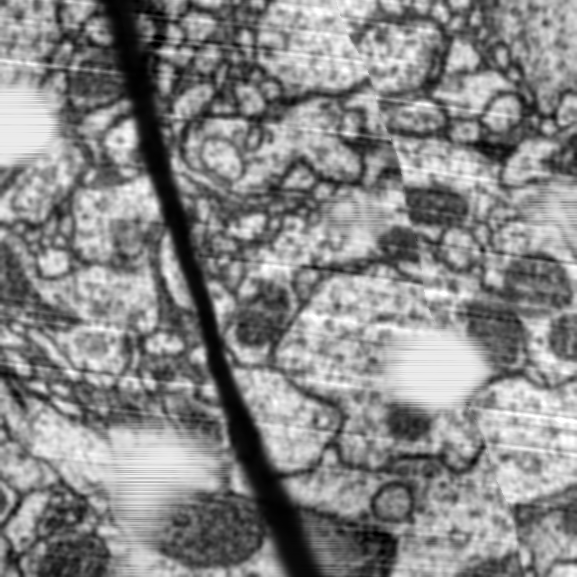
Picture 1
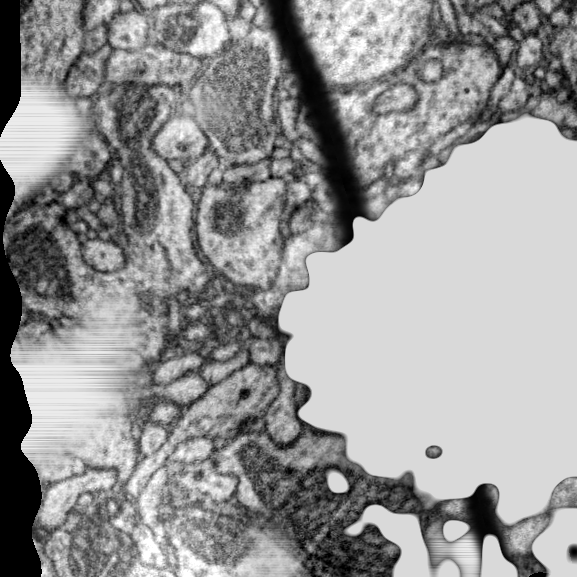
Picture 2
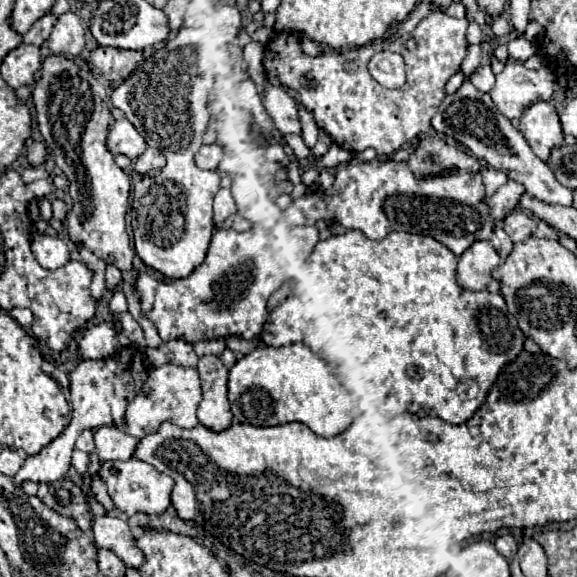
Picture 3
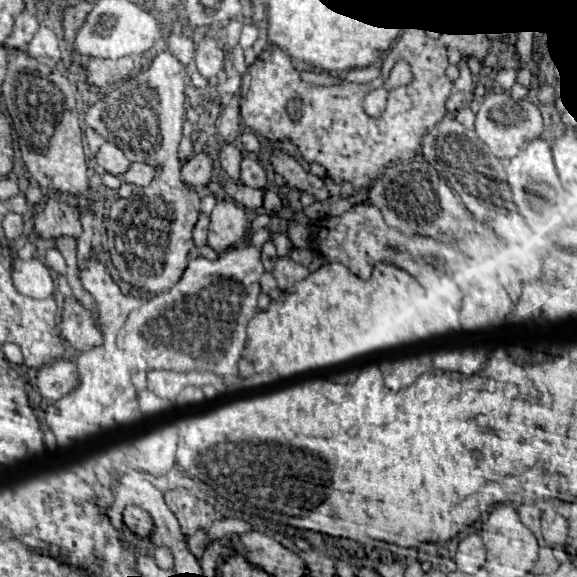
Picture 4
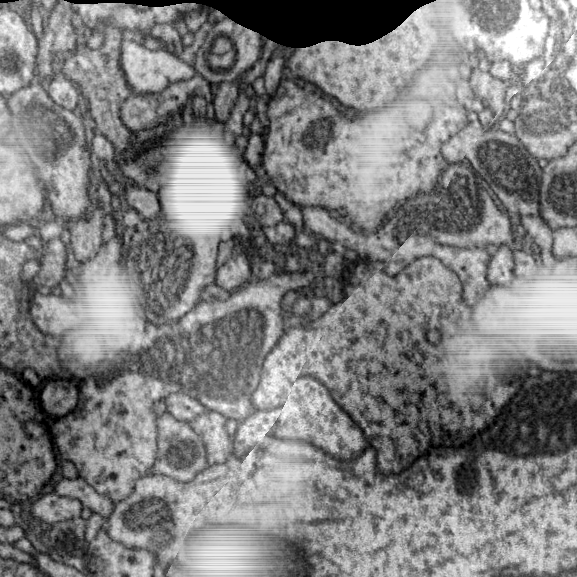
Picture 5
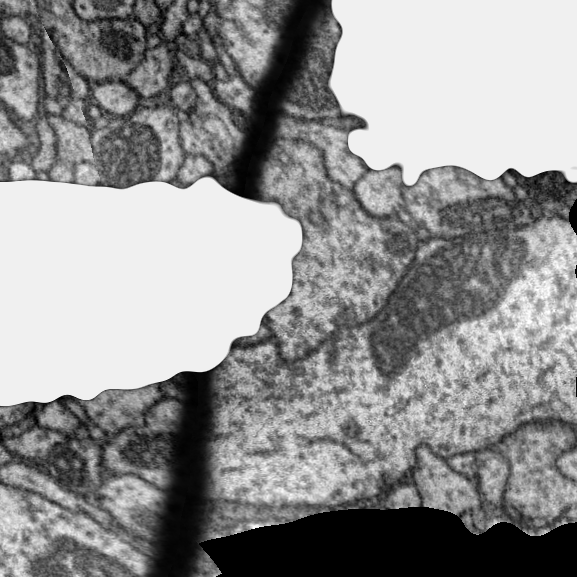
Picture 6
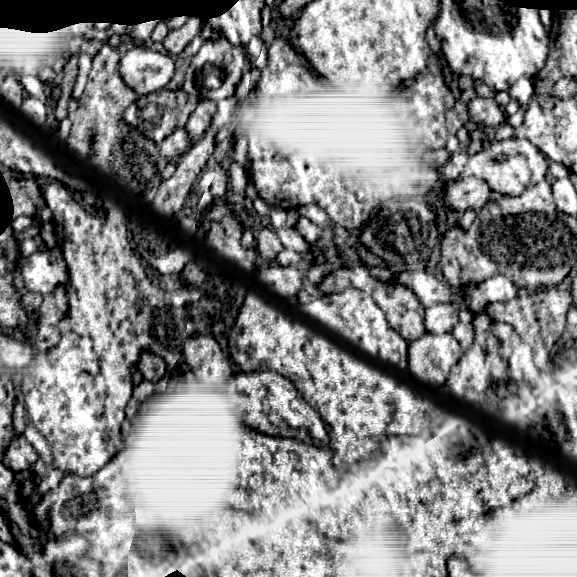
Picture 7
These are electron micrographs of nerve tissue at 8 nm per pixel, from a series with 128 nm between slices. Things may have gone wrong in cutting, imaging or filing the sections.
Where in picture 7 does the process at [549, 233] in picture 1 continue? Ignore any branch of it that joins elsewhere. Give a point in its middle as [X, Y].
[497, 374]

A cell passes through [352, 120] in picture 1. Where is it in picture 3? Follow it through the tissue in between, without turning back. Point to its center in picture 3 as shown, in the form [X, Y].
[388, 68]

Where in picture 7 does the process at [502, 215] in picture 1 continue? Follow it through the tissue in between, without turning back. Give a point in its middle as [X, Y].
[430, 291]

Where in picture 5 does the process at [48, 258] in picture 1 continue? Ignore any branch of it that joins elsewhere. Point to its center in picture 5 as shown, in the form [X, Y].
[54, 315]

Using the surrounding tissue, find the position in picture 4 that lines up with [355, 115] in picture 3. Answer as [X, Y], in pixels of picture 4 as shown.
[338, 149]

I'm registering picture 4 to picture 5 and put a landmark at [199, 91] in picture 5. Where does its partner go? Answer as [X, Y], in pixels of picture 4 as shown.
[183, 48]

